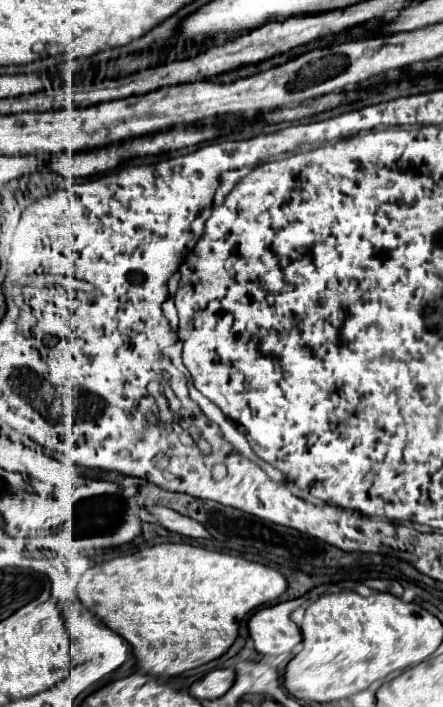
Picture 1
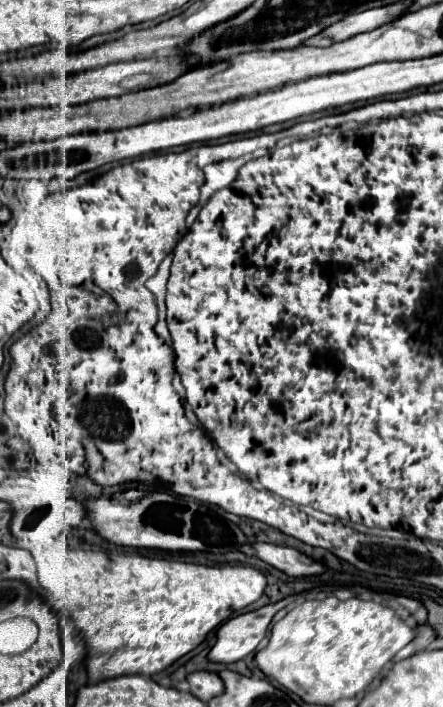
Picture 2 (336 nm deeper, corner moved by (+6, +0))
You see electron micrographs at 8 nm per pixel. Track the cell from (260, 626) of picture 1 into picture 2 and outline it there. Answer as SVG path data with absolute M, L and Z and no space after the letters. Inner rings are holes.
M285 598L277 604L257 608L253 612L239 614L235 618L223 622L217 630L217 642L207 654L209 662L231 664L231 662L243 660L247 654L255 652L257 644L267 634L267 626L269 626L271 618L287 604L289 604L289 598Z

